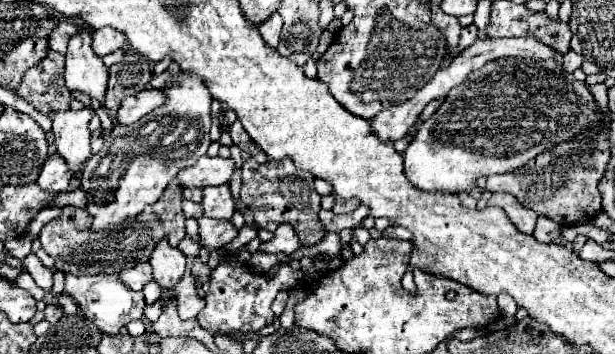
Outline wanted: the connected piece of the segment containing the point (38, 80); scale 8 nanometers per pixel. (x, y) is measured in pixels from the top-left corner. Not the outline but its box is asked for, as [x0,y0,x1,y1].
[16,52,70,116]

